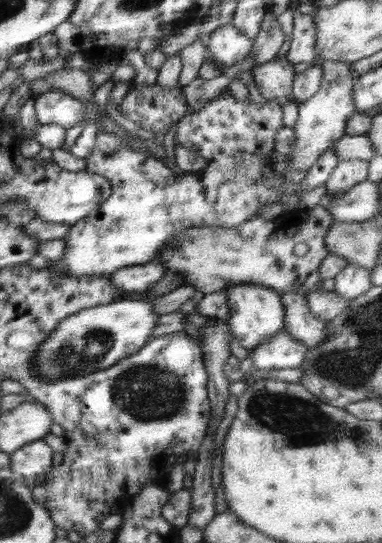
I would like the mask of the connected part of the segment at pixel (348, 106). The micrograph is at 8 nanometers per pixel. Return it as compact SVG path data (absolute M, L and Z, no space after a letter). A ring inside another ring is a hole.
M321 61L319 65L323 70L319 90L311 98L297 103L298 119L293 127L296 142L293 142L293 148L285 159L288 167L293 170L309 170L323 152L346 135L345 124L353 114L357 113L357 107L353 105L353 84L357 82L359 74L351 72L353 63Z

